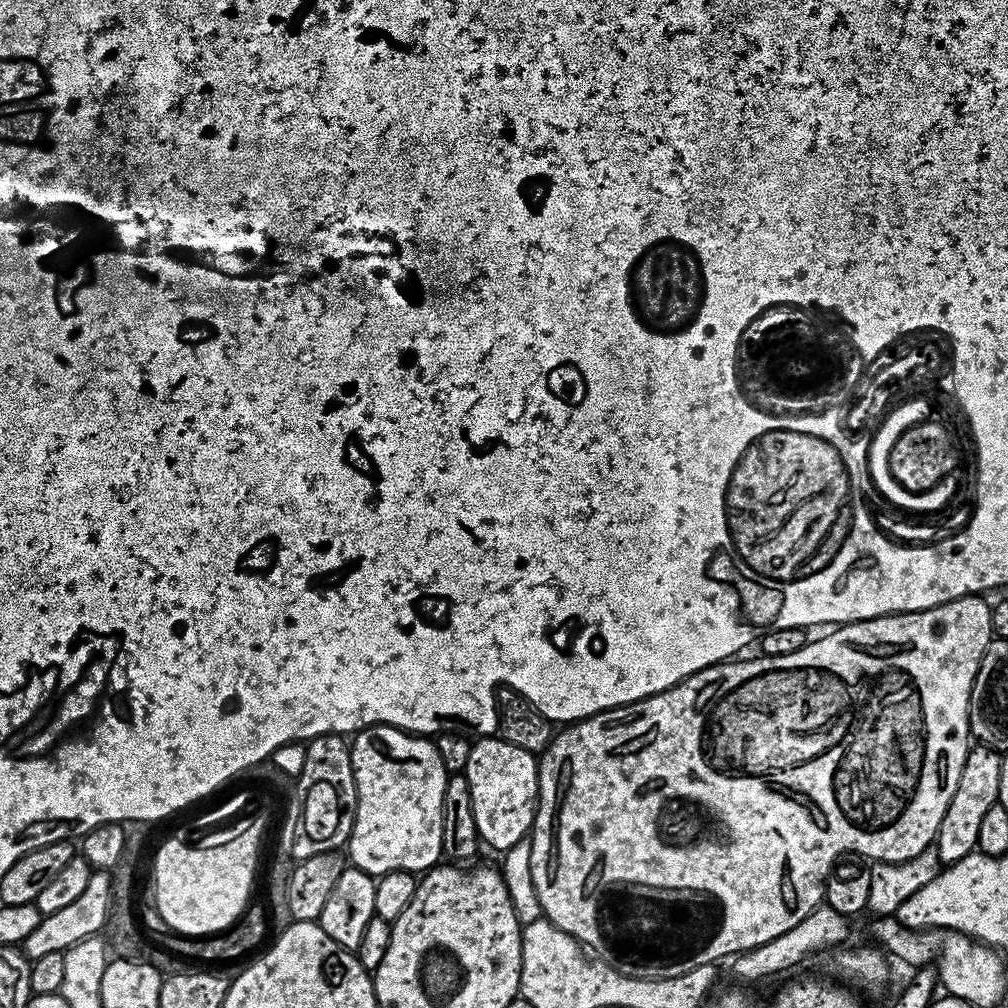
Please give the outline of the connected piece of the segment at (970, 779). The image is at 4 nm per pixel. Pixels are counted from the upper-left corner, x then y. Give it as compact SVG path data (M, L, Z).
M983 746L969 747L966 766L962 766L962 778L958 778L958 790L954 790L950 806L946 806L946 814L934 841L934 852L940 855L941 865L957 864L977 851L978 829L982 826L982 818L986 818L986 810L990 810L990 806L997 804L1000 799L1001 782L1001 753Z

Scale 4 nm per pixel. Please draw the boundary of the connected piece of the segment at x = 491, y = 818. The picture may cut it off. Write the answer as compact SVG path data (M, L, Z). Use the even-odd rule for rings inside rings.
M480 738L472 745L463 775L468 780L473 818L483 843L485 840L503 854L531 833L538 803L538 760L533 753L503 738Z

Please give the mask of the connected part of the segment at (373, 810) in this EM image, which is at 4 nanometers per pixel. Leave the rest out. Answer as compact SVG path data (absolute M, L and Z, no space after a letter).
M389 724L361 728L351 740L352 783L356 785L356 821L352 823L352 835L346 845L351 867L367 872L373 878L388 872L423 874L429 868L437 867L444 852L444 795L450 773L442 766L435 743L423 735L405 732L403 728Z

